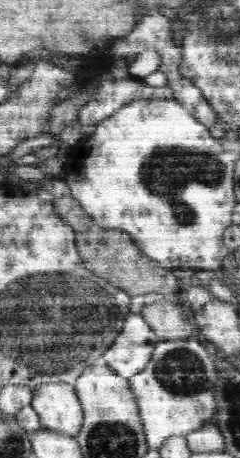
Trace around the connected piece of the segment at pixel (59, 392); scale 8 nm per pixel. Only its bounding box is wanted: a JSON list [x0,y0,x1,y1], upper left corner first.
[31,383,84,436]

